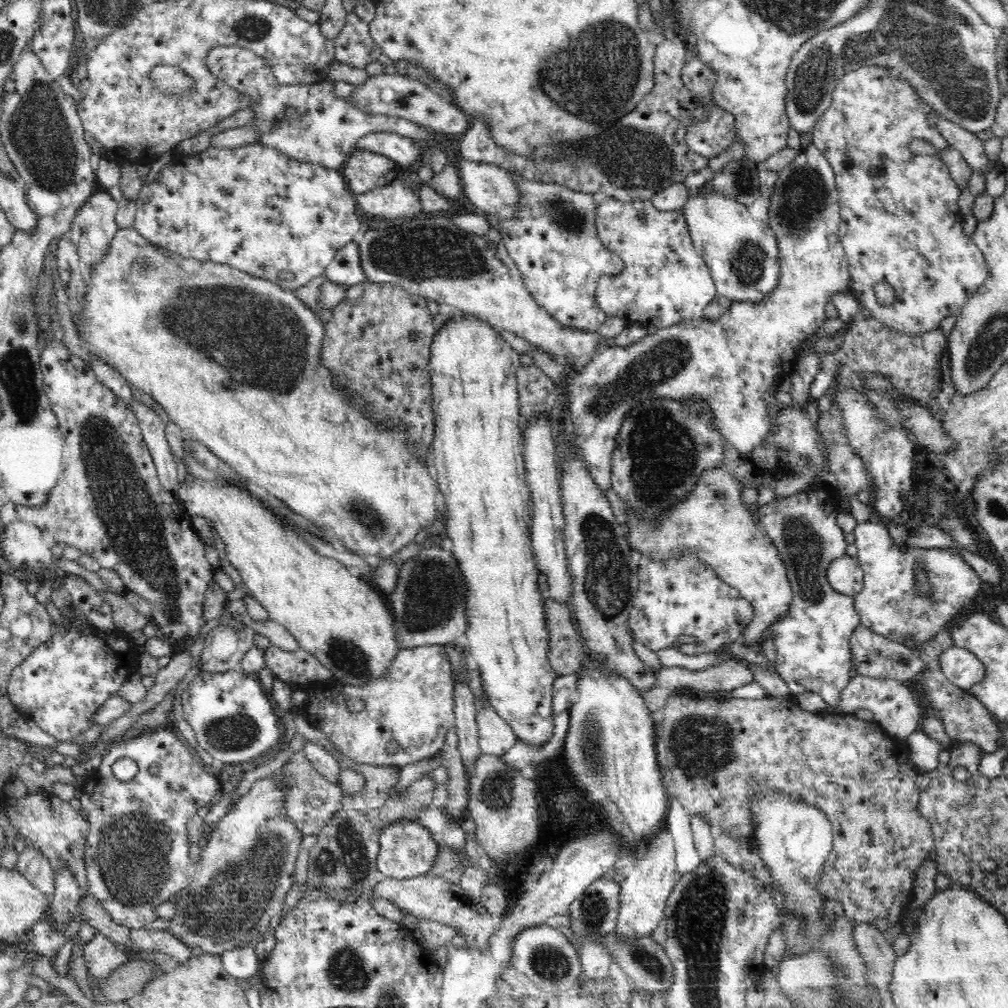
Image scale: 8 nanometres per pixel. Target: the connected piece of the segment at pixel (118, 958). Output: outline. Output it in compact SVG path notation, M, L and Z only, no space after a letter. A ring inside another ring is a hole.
M100 932L83 944L81 950L88 970L96 979L108 978L116 968L132 959L132 955L116 946Z

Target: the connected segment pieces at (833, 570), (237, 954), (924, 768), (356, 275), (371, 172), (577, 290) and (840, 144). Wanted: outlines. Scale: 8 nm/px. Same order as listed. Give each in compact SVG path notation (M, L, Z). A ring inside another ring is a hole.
M858 557L836 558L826 570L832 589L845 596L856 597L863 589L863 570Z
M253 946L232 948L220 954L224 968L234 978L248 980L260 972L260 961Z
M920 728L905 739L912 763L920 772L932 772L938 766L938 760L946 756L943 747L929 738Z
M356 242L346 244L346 247L342 248L328 265L324 277L346 289L363 282L367 276L364 274L360 262L358 246L359 244Z
M354 149L343 165L342 177L354 196L391 184L402 170L392 159L362 149Z
M506 172L512 176L520 190L520 204L514 218L499 220L497 230L502 235L510 257L520 269L523 283L533 299L562 326L584 332L597 332L606 318L605 312L595 299L599 278L616 275L624 270L624 261L602 245L598 235L597 210L601 198L596 194L575 192L552 183L528 181L516 173Z
M880 65L863 66L855 71L847 72L838 80L838 84L836 84L836 88L832 92L832 105L824 112L824 115L816 122L811 131L813 137L812 145L816 146L822 152L822 155L828 159L835 173L836 187L839 192L839 211L841 214L839 226L840 243L843 245L845 258L849 262L849 275L851 278L848 289L857 297L862 308L870 310L872 317L879 320L882 324L893 328L896 332L902 332L906 335L930 332L940 327L944 318L960 312L960 308L968 302L968 298L988 278L988 269L983 253L976 247L971 238L964 233L963 224L965 220L959 207L961 191L958 189L958 185L954 183L944 159L938 155L914 154L909 148L910 143L915 138L928 142L928 144L934 146L941 153L950 148L944 136L937 130L937 114L936 109L930 107L930 104L927 104L924 99L920 99L916 95L914 87L902 75L892 74L890 67ZM877 282L886 282L886 284L890 284L894 288L894 305L884 306L878 303L874 295L874 284Z

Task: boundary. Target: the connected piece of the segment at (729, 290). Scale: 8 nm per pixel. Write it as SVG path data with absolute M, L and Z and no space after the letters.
M691 193L682 209L693 246L708 265L718 295L755 303L775 290L780 280L780 252L768 223L754 219L746 205L722 193Z

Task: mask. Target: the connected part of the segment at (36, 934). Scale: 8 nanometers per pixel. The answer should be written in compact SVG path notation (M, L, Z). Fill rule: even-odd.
M47 919L37 920L30 929L33 930L33 940L27 946L40 955L47 956L50 963L53 963L60 946L69 936L67 932L54 929Z

